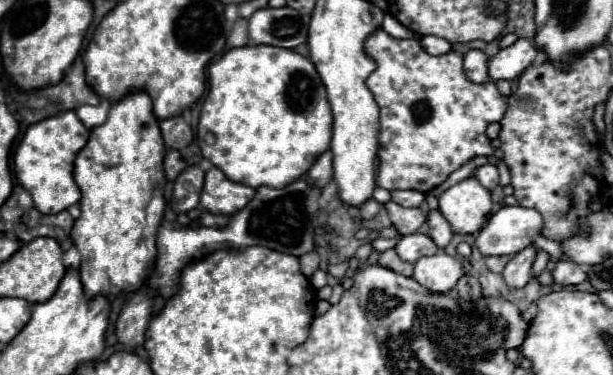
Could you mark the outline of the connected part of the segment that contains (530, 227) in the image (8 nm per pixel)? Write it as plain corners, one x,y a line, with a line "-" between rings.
502,206
476,238
482,256
514,256
534,242
542,230
542,216
532,208

